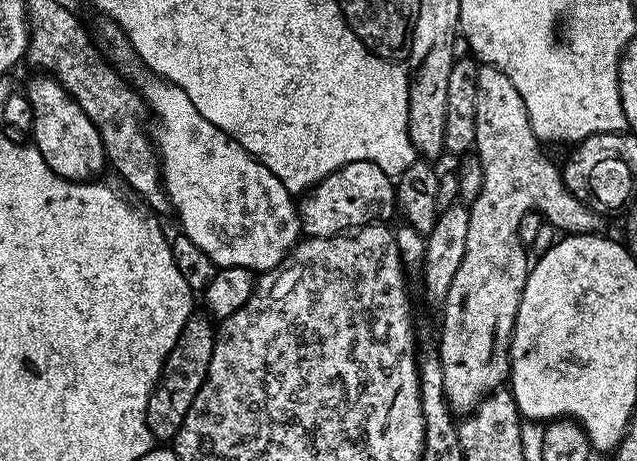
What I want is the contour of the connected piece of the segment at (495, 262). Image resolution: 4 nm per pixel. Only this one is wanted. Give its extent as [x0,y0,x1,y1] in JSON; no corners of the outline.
[436,65,604,416]

